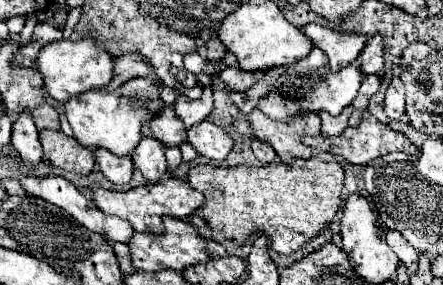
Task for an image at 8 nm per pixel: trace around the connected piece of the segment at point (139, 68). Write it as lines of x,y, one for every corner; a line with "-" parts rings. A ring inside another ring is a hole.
133,53
121,55
121,57
115,59
115,77
107,85
107,89
115,91
123,83
127,83
127,81
131,81
135,77
147,77
151,73
155,73
155,71
153,71
153,67
149,67
149,63
145,63
145,59
133,55

